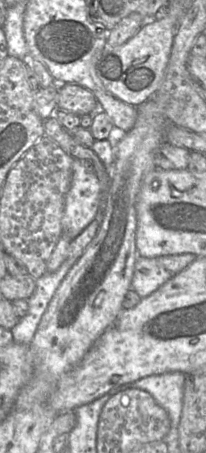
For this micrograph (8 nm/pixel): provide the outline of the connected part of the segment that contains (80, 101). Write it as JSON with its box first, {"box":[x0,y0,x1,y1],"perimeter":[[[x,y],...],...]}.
{"box":[57,84,100,116],"perimeter":[[[60,84],[57,107],[78,116],[89,115],[100,106],[95,95],[78,84]]]}

